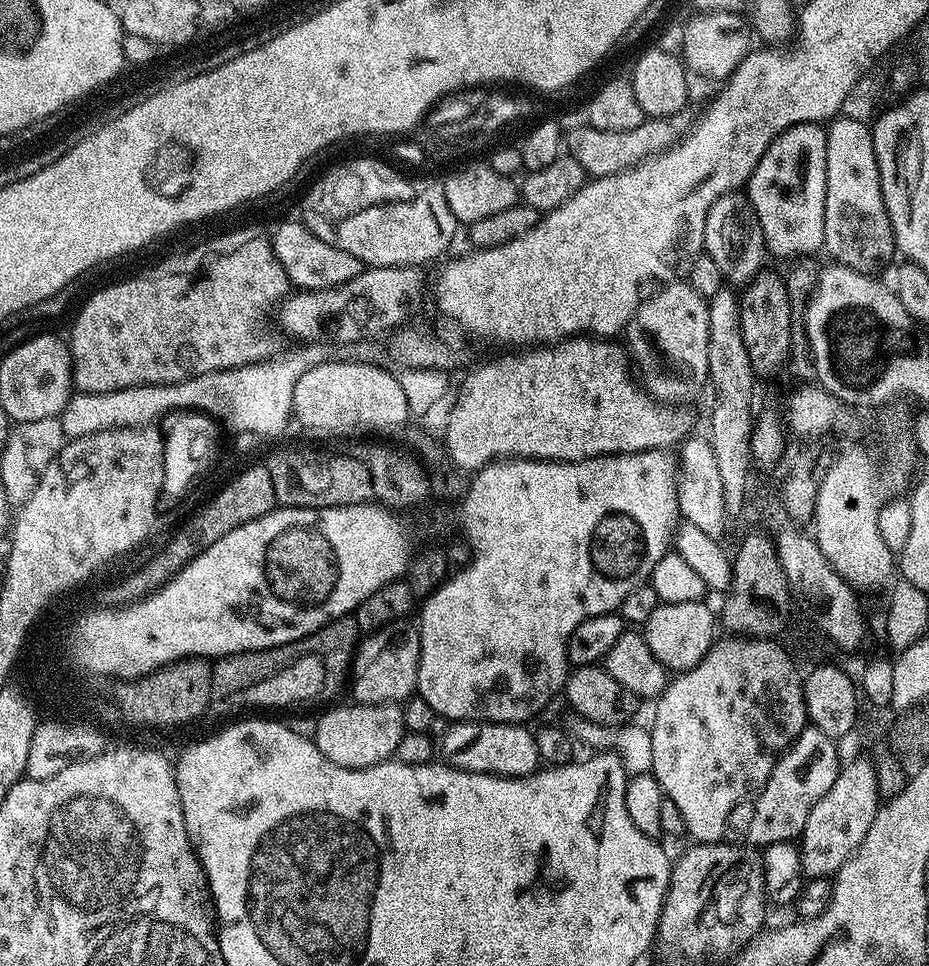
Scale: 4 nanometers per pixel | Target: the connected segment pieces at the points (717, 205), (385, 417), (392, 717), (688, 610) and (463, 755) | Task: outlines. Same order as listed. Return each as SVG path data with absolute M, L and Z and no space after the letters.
M728 193L710 206L704 231L704 252L714 258L718 270L722 270L722 278L732 286L747 284L765 267L766 249L762 226L759 225L754 208L743 193Z
M335 360L306 370L306 374L298 378L298 386L294 386L292 411L295 419L300 419L306 427L316 432L325 432L328 436L364 436L367 432L392 432L402 427L410 420L406 394L402 394L402 386L398 386L395 375L386 369L378 364Z
M347 702L341 708L332 708L316 724L314 739L318 750L330 762L343 768L369 768L391 761L406 731L404 710L399 703L357 704Z
M704 600L678 602L677 604L659 604L654 610L654 614L650 614L650 618L642 626L642 635L650 646L650 654L654 654L654 658L658 658L658 662L662 662L665 668L673 673L679 674L698 666L698 662L702 662L702 658L711 650L714 641L717 639L718 620L714 612L712 616L711 610L706 605L707 603Z
M457 720L447 727L444 744L442 740L442 756L453 768L487 776L530 776L541 767L540 750L533 729L524 724Z

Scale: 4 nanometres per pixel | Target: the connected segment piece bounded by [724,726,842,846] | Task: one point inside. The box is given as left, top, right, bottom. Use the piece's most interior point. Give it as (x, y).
(804, 772)

